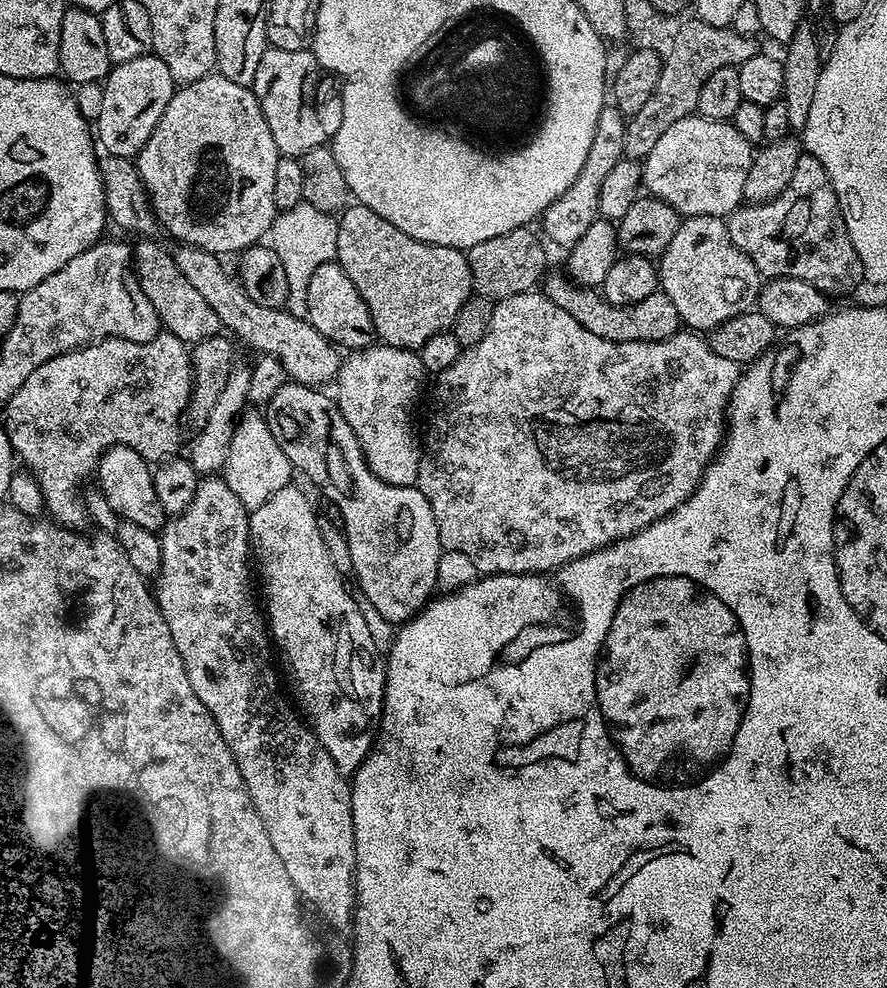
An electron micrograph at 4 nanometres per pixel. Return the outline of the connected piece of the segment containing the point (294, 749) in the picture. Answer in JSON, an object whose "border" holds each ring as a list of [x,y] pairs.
{"border":[[[212,474],[201,479],[197,483],[196,493],[188,509],[180,516],[171,517],[158,533],[161,546],[161,566],[158,573],[160,585],[154,588],[156,604],[160,607],[162,618],[166,620],[166,626],[170,626],[170,634],[174,638],[174,646],[178,646],[178,654],[182,654],[182,666],[186,670],[186,678],[190,678],[190,686],[194,686],[194,694],[198,694],[198,702],[202,702],[202,706],[206,706],[206,710],[210,710],[226,746],[230,746],[230,750],[238,762],[238,770],[242,774],[246,790],[252,799],[252,805],[258,810],[264,823],[264,829],[270,834],[270,842],[274,842],[274,850],[278,850],[278,858],[282,858],[282,866],[286,866],[286,874],[290,874],[290,882],[299,892],[301,901],[311,898],[319,905],[319,908],[323,909],[326,915],[331,917],[332,922],[344,926],[348,921],[348,913],[354,910],[356,902],[356,847],[354,846],[352,789],[349,781],[338,770],[338,766],[334,766],[334,758],[330,758],[330,754],[326,754],[322,742],[318,742],[312,729],[294,711],[290,700],[290,705],[288,705],[287,698],[280,693],[280,680],[276,677],[275,670],[272,669],[274,648],[270,643],[270,633],[266,627],[265,617],[262,615],[261,605],[258,603],[257,593],[256,596],[252,593],[254,572],[250,567],[249,515],[249,509],[244,508],[242,502],[238,502],[238,494],[234,494],[234,490],[230,490],[230,486],[223,478]]]}

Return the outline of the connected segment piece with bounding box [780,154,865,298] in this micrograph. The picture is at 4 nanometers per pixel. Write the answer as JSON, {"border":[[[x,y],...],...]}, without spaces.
{"border":[[[801,154],[798,158],[798,170],[794,170],[794,178],[790,178],[790,186],[786,186],[788,196],[780,200],[780,208],[794,204],[794,208],[808,210],[810,218],[804,218],[806,224],[806,236],[810,242],[816,242],[818,248],[810,250],[810,266],[808,258],[802,258],[804,270],[798,270],[802,274],[804,282],[812,278],[818,282],[818,286],[826,286],[824,295],[829,298],[844,296],[847,292],[855,290],[859,284],[865,283],[864,271],[862,270],[862,258],[858,258],[858,250],[854,250],[854,242],[850,242],[850,234],[846,230],[846,222],[842,218],[842,210],[838,202],[838,194],[826,174],[826,166],[818,162],[818,158]]]}

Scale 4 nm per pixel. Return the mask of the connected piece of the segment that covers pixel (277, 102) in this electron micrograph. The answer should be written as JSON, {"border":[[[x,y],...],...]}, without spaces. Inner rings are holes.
{"border":[[[270,46],[262,54],[262,62],[258,62],[258,74],[254,74],[250,87],[281,156],[301,158],[314,147],[327,145],[342,126],[341,89],[310,50],[278,50]]]}

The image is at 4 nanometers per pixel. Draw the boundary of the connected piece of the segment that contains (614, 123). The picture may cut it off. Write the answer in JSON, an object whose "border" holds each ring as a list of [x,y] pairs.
{"border":[[[605,106],[602,114],[598,114],[598,126],[594,130],[594,142],[590,142],[590,154],[586,158],[586,166],[582,166],[582,174],[574,178],[570,190],[562,194],[547,210],[542,217],[544,223],[543,235],[553,240],[558,247],[569,250],[586,233],[590,224],[600,216],[598,198],[602,194],[602,181],[618,166],[620,160],[625,159],[624,143],[628,120],[614,106]]]}

